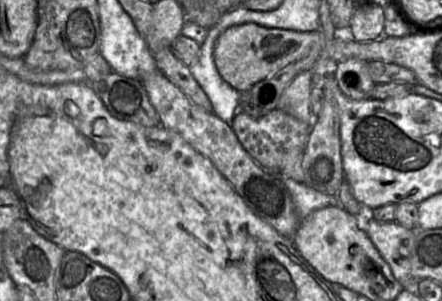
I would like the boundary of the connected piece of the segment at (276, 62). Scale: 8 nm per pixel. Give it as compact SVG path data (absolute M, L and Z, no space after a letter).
M254 23L234 25L227 28L217 38L213 58L222 79L238 92L244 92L254 84L306 56L311 46L321 41L321 36L319 30L295 32L266 28Z

